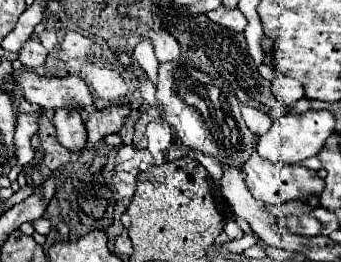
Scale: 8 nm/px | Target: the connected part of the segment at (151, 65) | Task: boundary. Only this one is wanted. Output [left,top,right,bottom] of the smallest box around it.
[133,40,159,86]

